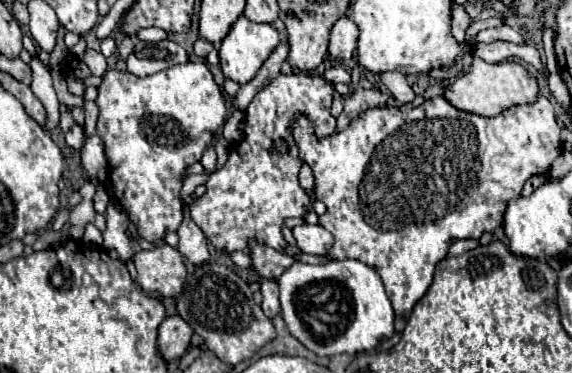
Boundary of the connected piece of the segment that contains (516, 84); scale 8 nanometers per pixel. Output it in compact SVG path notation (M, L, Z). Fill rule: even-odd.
M474 56L472 68L468 74L462 74L456 78L444 92L446 100L454 104L456 108L480 116L498 116L502 110L516 106L516 104L534 104L538 98L538 80L518 62L508 60L508 62L498 62L498 64L488 64L482 58Z

